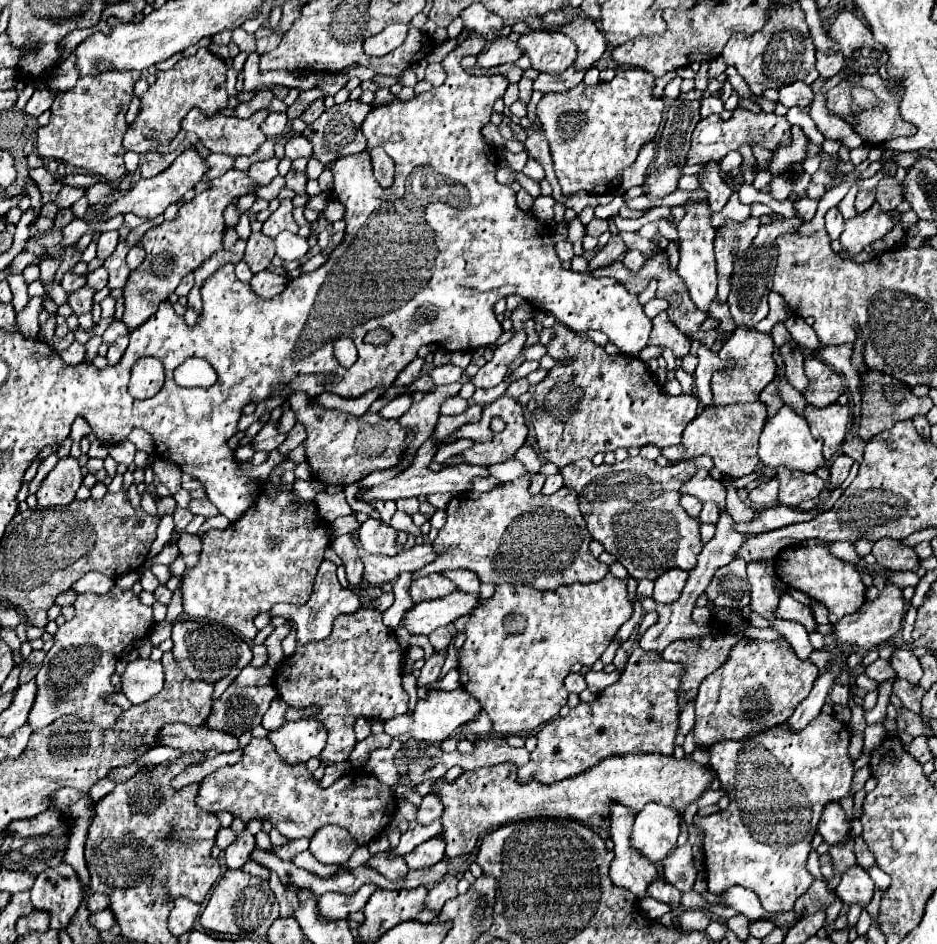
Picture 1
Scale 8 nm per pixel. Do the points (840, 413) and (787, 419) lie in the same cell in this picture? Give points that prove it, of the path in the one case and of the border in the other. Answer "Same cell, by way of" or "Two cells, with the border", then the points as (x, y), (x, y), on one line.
Two cells, with the border (804, 416), (807, 420), (807, 423), (809, 424), (813, 437), (818, 440), (822, 440), (822, 452), (828, 464)

